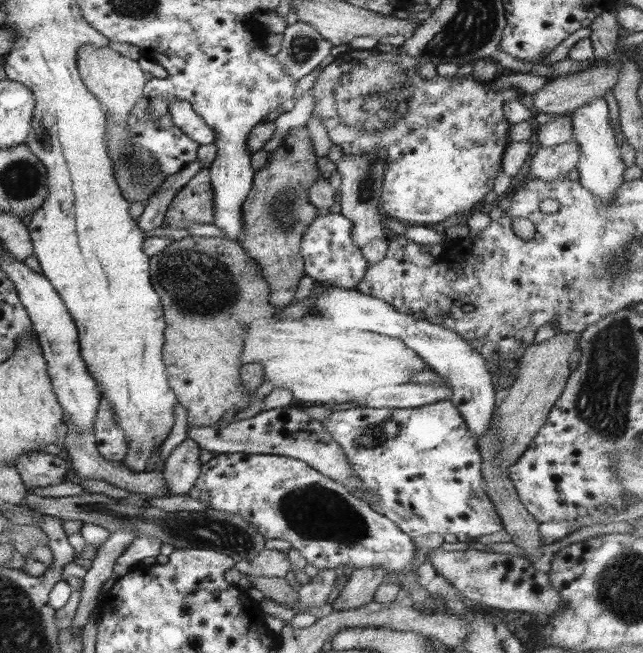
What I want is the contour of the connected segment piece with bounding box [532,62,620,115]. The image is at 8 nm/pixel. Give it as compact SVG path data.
M601 62L590 70L556 77L550 80L543 88L532 93L532 106L536 114L561 114L572 112L580 106L584 106L596 97L604 97L607 91L613 91L618 83L619 71L607 62Z

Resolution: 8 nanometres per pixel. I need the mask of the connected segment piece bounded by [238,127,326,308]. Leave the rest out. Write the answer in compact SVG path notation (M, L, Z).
M304 127L291 129L282 144L268 153L268 163L254 174L252 190L242 204L242 236L238 242L262 270L263 278L270 284L270 304L284 308L294 300L298 282L304 276L304 258L300 254L300 241L310 222L318 217L317 208L309 199L308 191L316 179L326 179L319 170L318 156L314 154L312 140Z

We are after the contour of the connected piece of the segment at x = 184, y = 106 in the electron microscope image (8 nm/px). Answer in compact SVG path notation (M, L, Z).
M180 97L170 99L168 111L174 125L199 145L212 144L216 140L216 132L204 123L204 120L192 109L190 102Z

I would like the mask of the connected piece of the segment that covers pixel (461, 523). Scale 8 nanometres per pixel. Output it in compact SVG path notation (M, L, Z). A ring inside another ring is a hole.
M449 398L420 408L356 407L334 411L321 424L346 454L353 476L363 483L361 488L379 499L376 509L379 514L394 521L413 540L438 533L453 534L459 542L471 543L503 528L501 518L485 494L476 434L468 430L464 417Z

